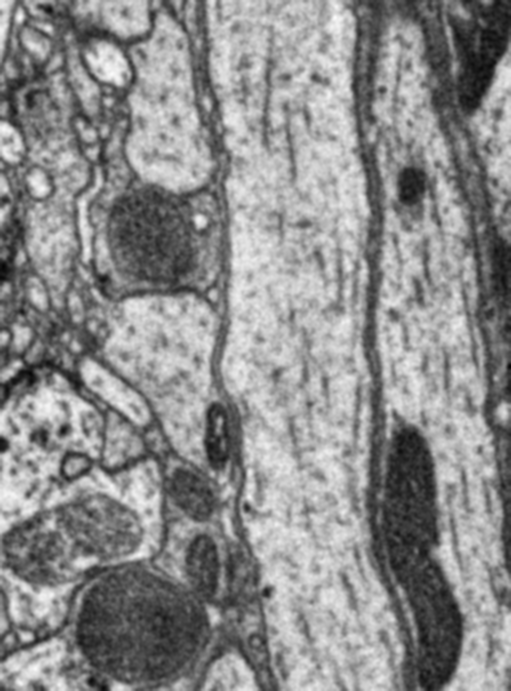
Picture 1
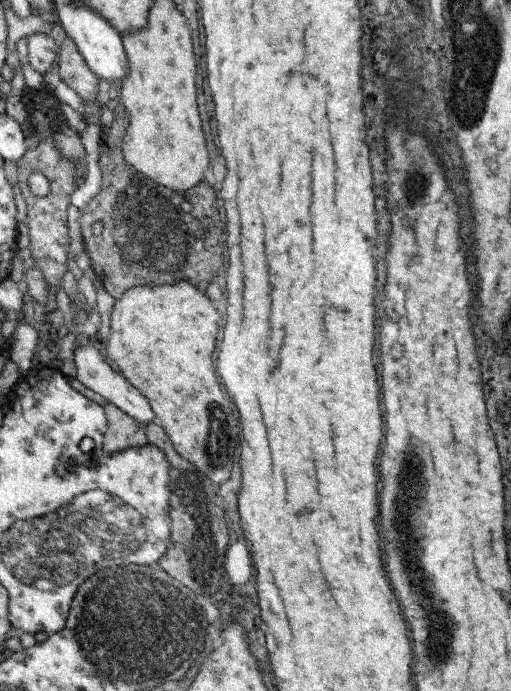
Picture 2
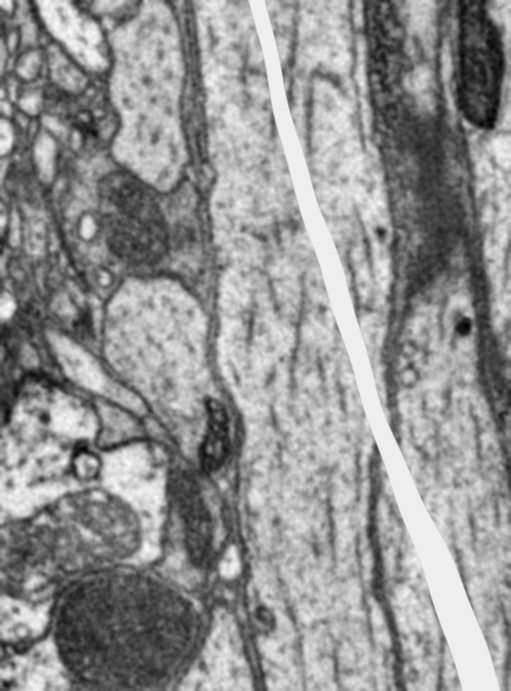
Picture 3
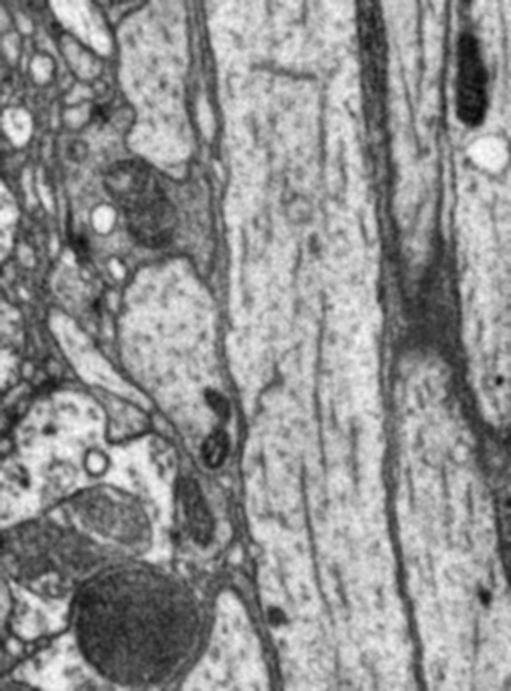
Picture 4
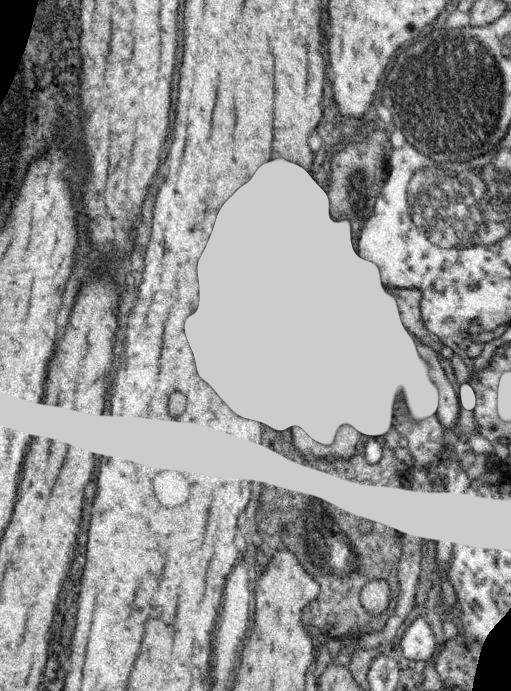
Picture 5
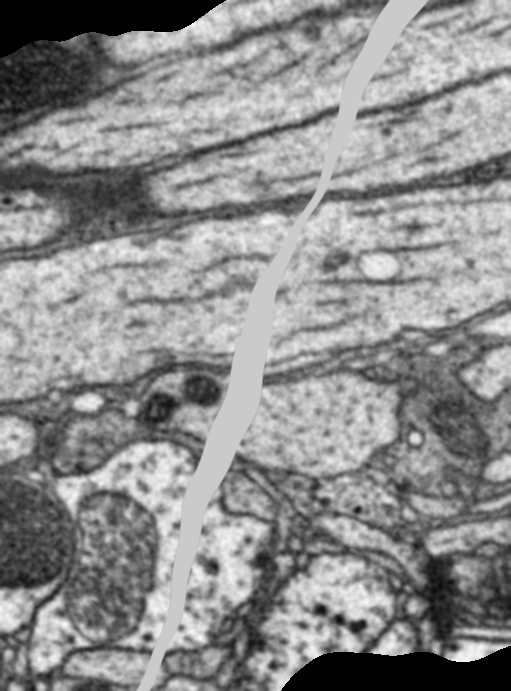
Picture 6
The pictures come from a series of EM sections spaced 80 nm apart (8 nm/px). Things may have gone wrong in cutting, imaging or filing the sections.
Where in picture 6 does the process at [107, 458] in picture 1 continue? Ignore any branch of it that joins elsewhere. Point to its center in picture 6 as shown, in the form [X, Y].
[241, 496]

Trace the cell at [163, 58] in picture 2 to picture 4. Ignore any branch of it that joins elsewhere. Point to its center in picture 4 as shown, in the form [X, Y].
[152, 63]

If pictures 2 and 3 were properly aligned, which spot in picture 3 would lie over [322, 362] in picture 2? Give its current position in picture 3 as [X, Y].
[316, 364]

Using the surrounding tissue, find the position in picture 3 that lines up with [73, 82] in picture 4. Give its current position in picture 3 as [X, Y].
[60, 86]

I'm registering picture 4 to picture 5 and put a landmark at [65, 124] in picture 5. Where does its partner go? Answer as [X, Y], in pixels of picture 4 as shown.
[498, 504]

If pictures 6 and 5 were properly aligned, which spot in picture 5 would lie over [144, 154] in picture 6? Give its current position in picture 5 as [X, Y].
[69, 238]

